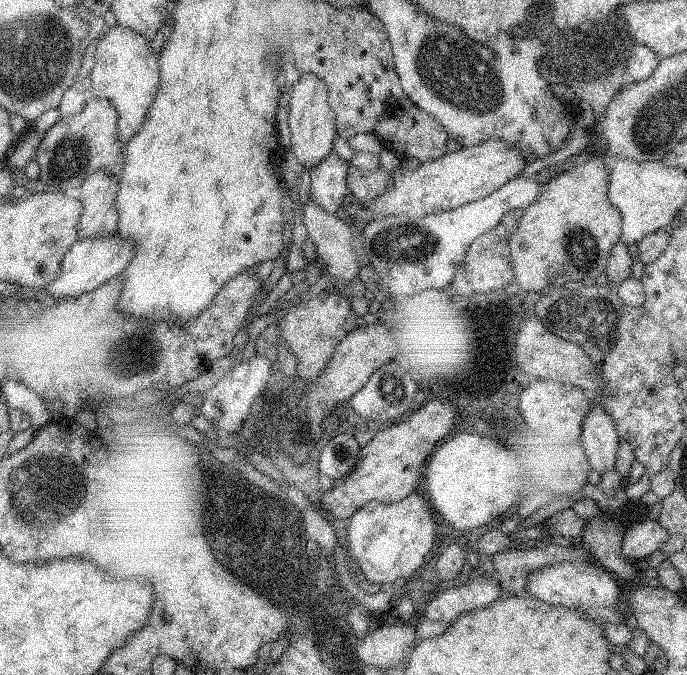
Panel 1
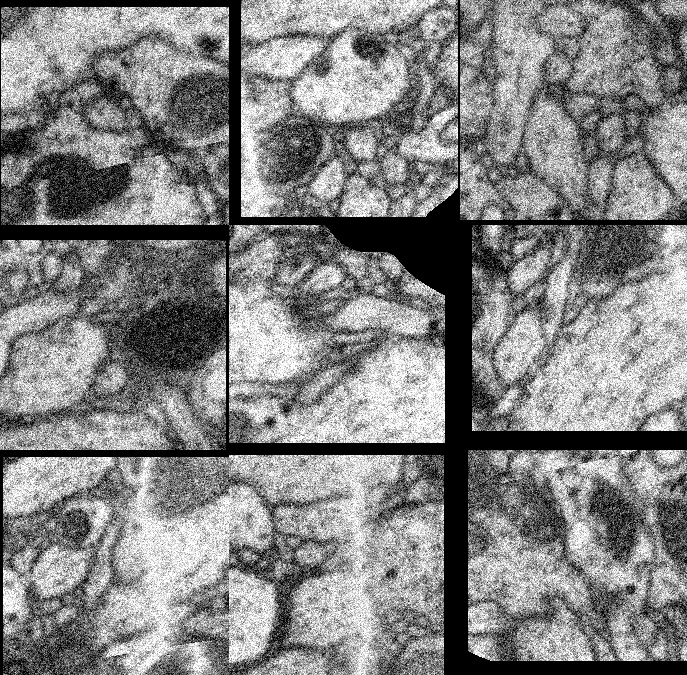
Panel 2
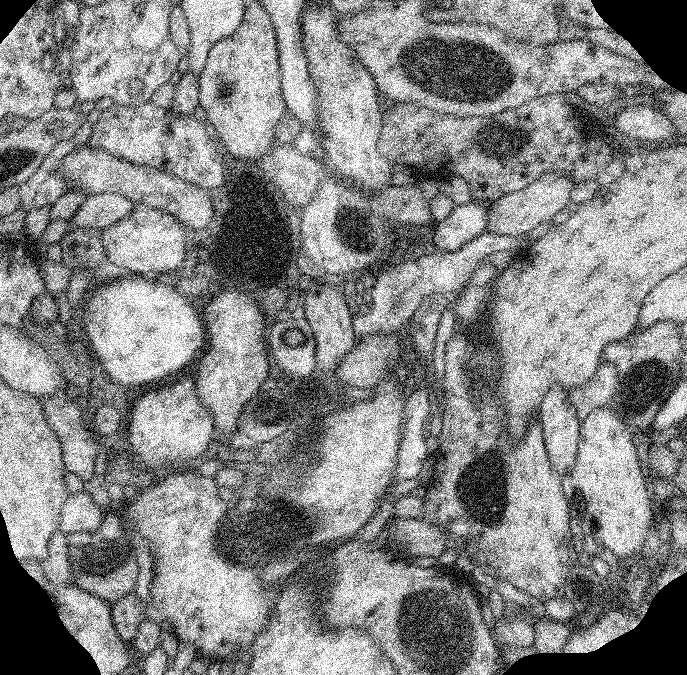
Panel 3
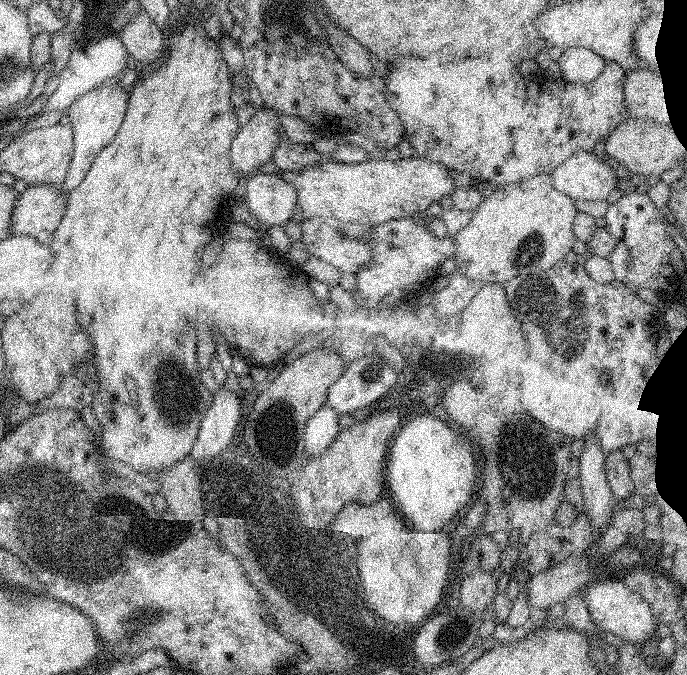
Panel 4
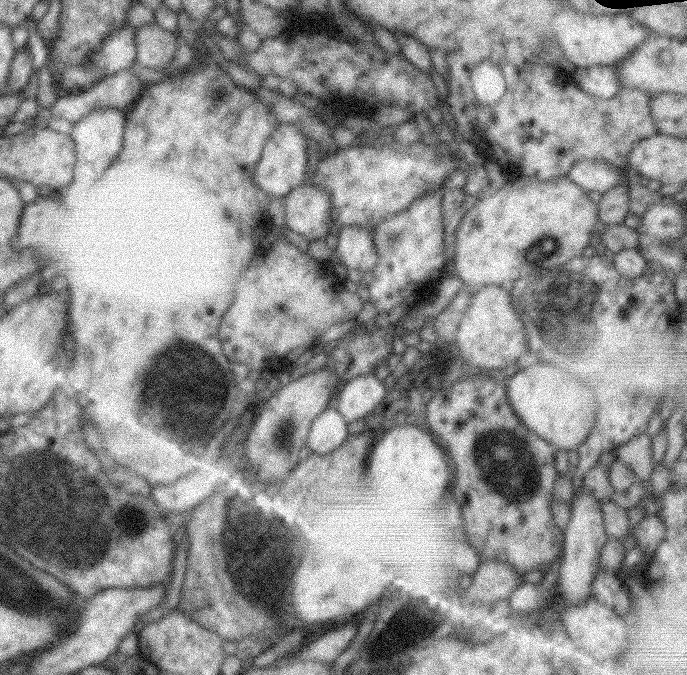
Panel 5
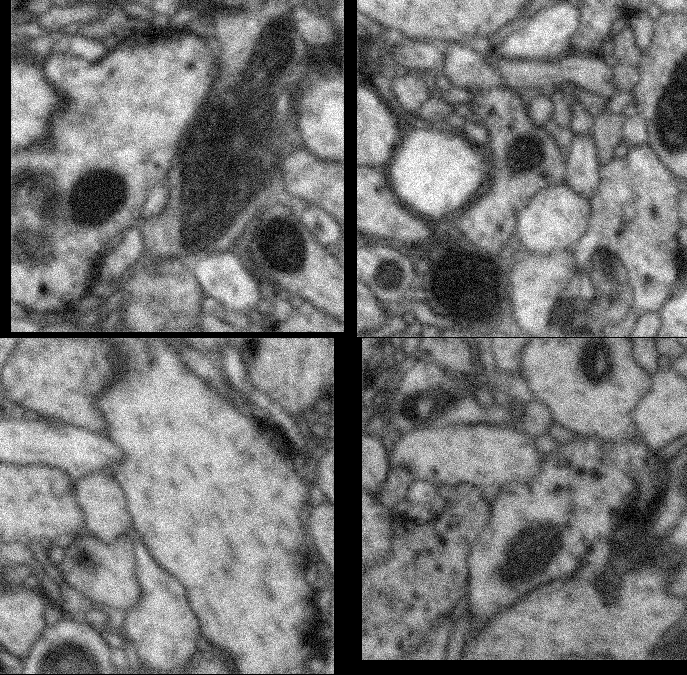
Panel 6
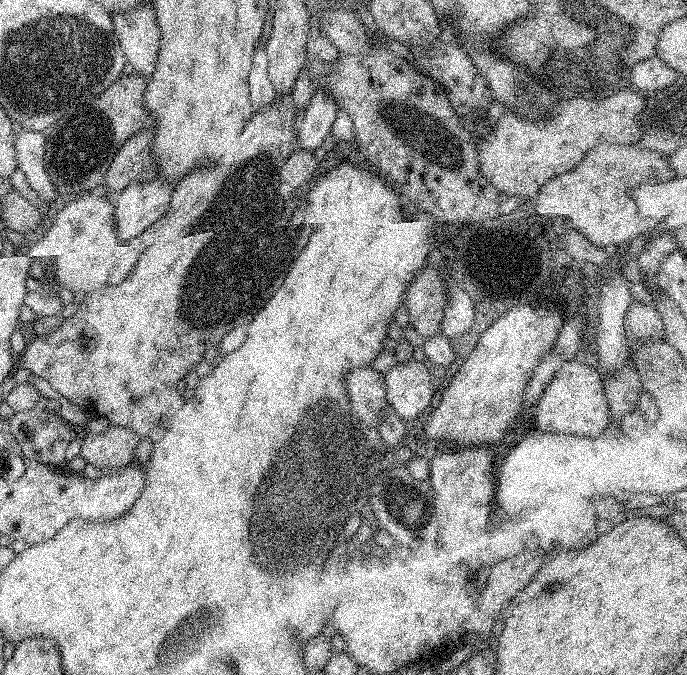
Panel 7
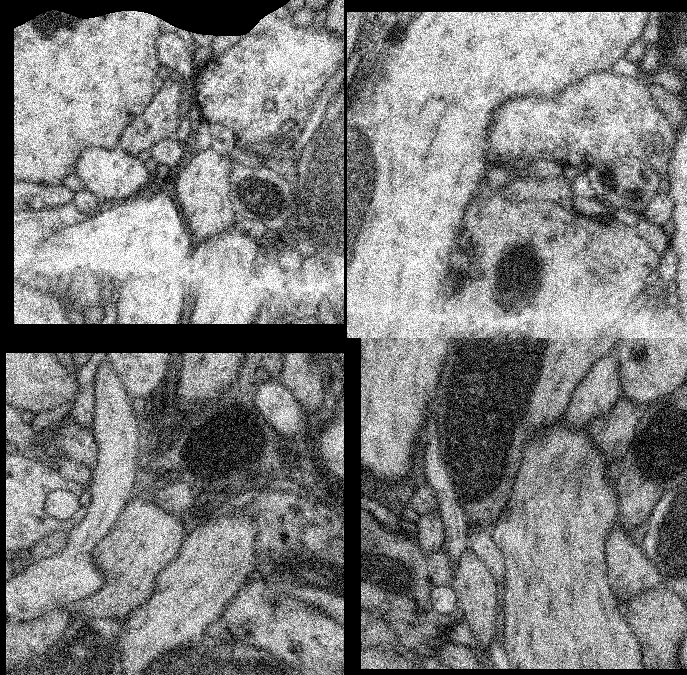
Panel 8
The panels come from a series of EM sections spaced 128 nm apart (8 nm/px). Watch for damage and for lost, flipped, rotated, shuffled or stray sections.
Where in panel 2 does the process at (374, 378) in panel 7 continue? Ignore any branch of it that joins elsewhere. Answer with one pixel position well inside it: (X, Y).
(129, 553)

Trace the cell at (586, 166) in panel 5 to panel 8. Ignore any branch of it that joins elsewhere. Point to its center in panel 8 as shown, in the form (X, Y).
(57, 581)

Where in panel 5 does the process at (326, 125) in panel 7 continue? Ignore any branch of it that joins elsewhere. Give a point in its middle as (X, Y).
(309, 211)

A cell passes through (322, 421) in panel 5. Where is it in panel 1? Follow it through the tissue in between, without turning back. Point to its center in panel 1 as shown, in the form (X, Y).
(339, 456)

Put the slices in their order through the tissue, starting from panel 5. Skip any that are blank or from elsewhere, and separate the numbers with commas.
5, 4, 6, 1, 3, 2, 8, 7

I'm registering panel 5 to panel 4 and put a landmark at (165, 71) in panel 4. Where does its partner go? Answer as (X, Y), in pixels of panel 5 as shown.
(172, 65)

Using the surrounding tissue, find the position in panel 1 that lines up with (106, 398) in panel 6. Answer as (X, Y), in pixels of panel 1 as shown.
(110, 322)

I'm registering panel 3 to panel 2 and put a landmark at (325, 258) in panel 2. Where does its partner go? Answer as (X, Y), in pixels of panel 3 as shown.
(140, 649)

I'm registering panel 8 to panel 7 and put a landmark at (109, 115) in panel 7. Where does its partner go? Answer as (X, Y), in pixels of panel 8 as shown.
(637, 490)

